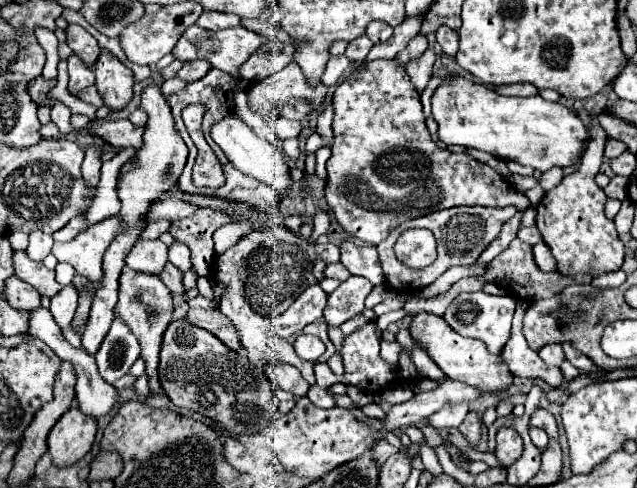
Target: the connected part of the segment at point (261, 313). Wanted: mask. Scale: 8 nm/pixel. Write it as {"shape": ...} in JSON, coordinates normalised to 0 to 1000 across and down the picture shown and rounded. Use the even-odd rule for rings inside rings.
{"shape":[[[414,465],[399,469],[396,477],[383,482],[370,502],[355,510],[352,518],[336,527],[330,547],[330,568],[352,584],[352,600],[345,613],[345,637],[364,658],[374,678],[374,695],[392,740],[408,748],[411,736],[421,740],[449,740],[471,756],[474,773],[493,789],[493,744],[474,740],[462,719],[463,689],[443,695],[427,682],[424,658],[436,645],[436,637],[449,637],[462,609],[480,596],[487,584],[496,584],[499,572],[493,568],[493,535],[505,531],[515,543],[534,535],[534,514],[521,498],[487,498],[474,482],[458,477],[449,465]]]}

